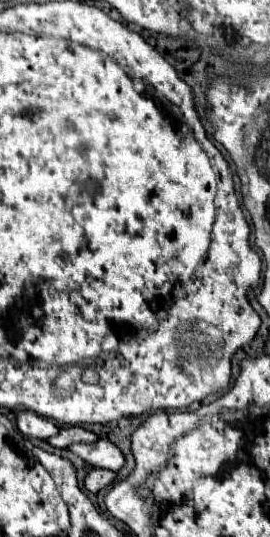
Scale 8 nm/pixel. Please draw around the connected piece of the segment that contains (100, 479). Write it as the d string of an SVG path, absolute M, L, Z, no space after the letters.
M93 468L87 476L85 476L85 488L93 494L97 494L99 490L107 488L111 482L115 480L115 474L111 470L99 470L99 468Z

